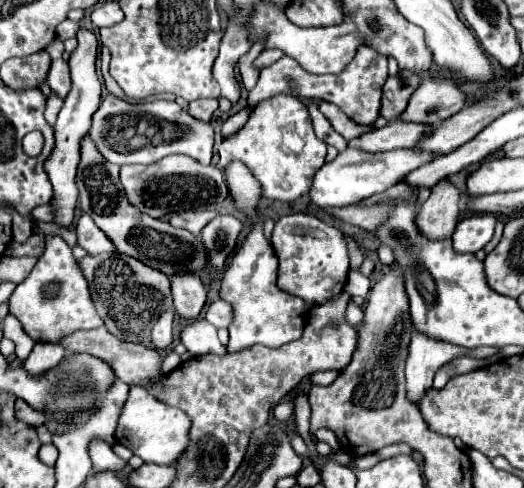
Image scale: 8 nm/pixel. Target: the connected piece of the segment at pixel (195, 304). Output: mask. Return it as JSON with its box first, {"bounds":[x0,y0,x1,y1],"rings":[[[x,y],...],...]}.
{"bounds":[170,274,206,320],"rings":[[[176,274],[176,278],[170,278],[172,282],[172,296],[174,296],[174,308],[182,318],[194,320],[204,302],[206,302],[206,290],[198,274]]]}

